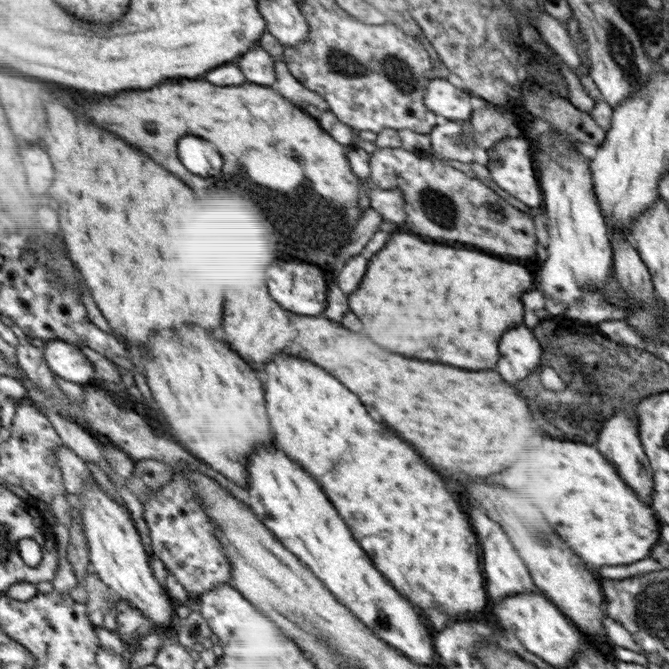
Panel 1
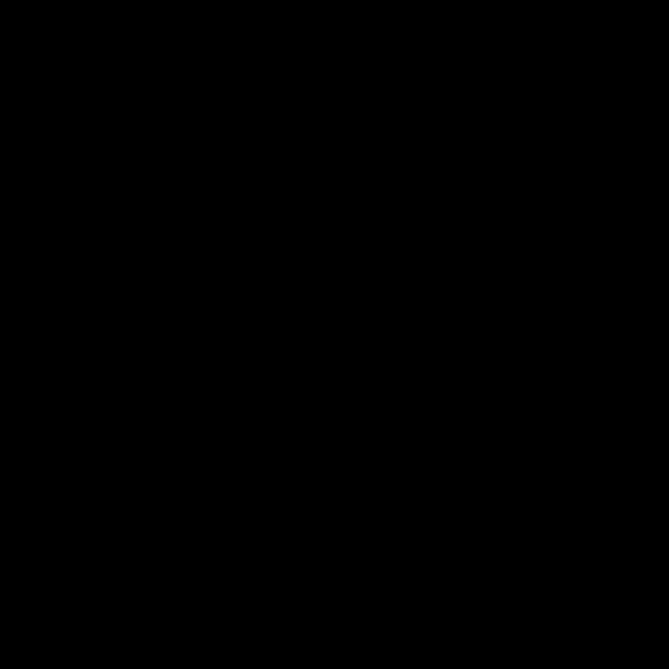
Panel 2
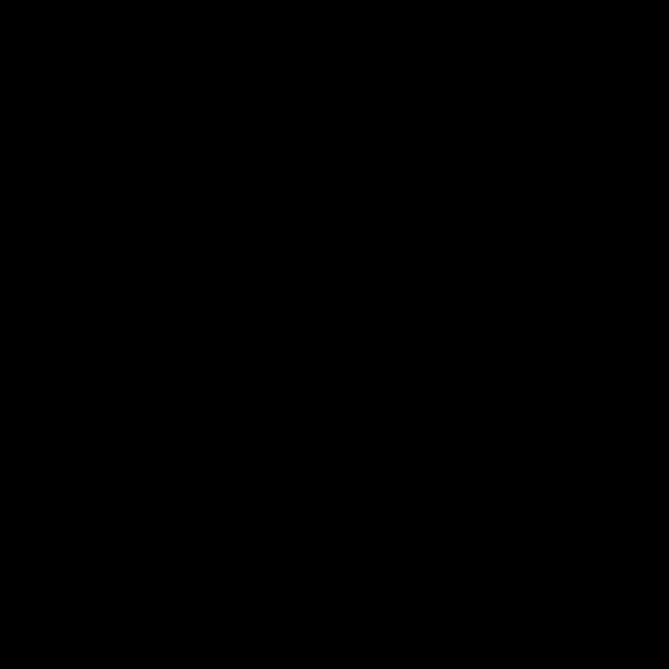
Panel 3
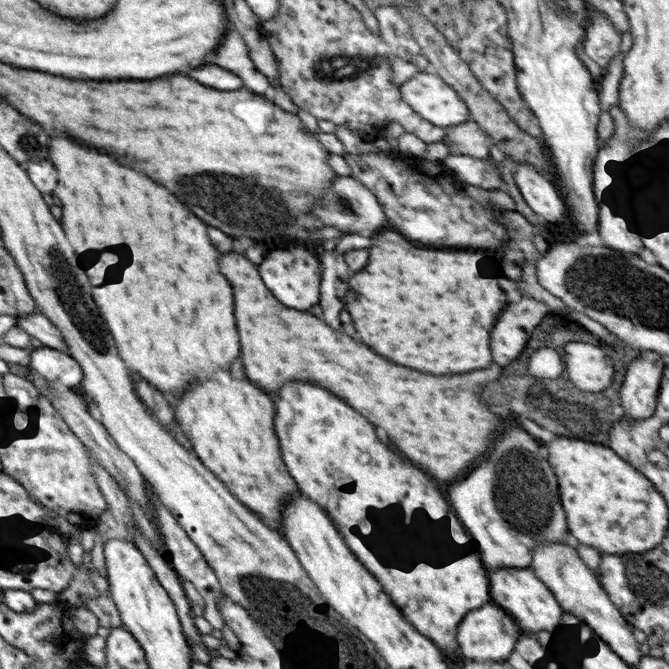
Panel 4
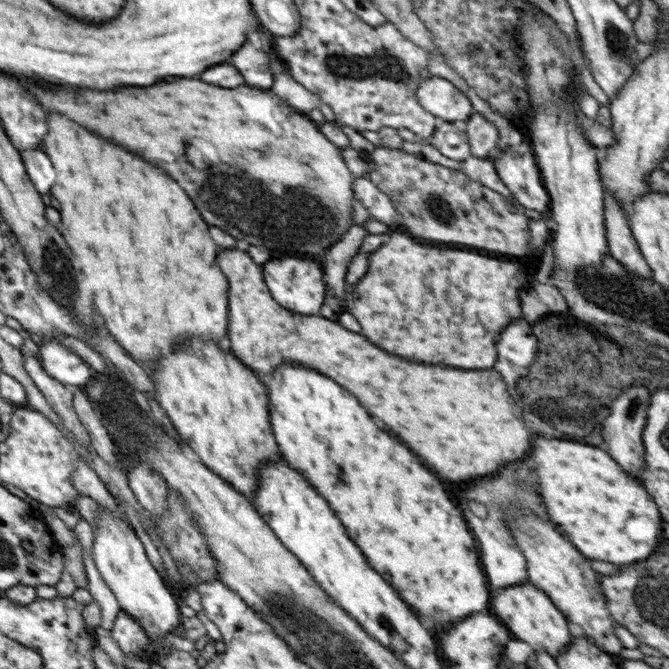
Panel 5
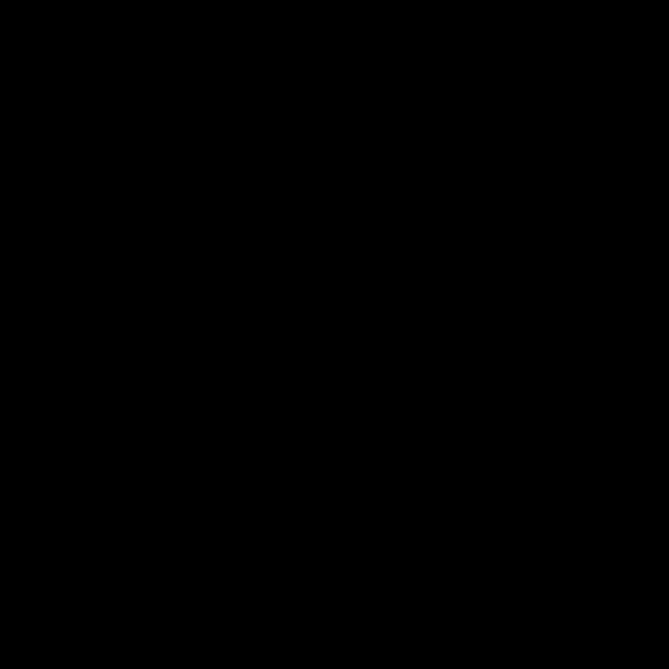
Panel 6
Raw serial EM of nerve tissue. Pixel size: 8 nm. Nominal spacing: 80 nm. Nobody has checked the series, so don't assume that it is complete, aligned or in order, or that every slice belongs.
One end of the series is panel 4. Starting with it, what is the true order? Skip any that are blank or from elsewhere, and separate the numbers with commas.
4, 5, 1

